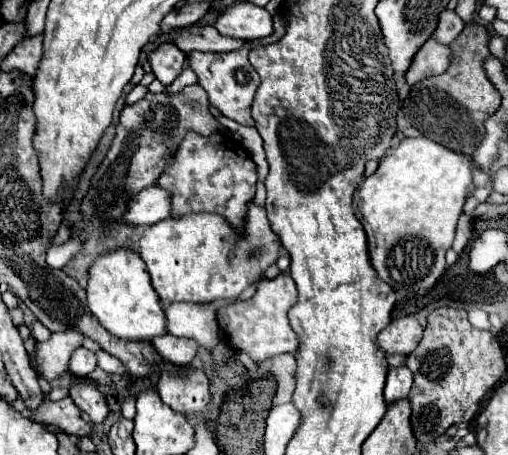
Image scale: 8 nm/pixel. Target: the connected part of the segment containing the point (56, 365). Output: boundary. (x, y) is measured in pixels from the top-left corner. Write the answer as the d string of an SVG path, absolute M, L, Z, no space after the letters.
M69 330L69 332L55 332L47 342L37 344L35 360L39 364L41 376L51 382L61 372L65 372L73 350L81 346L83 338L85 338L83 334L75 334L73 330Z

